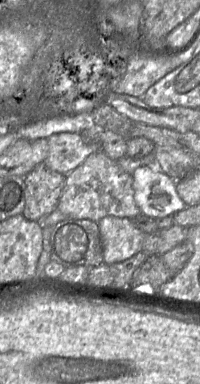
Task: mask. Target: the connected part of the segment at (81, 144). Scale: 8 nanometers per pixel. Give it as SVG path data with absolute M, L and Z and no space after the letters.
M61 132L51 135L48 139L48 155L44 163L52 170L68 175L99 147L88 145L81 134Z

